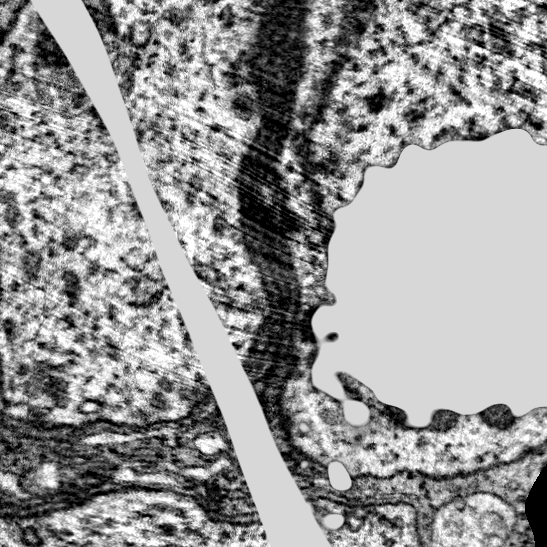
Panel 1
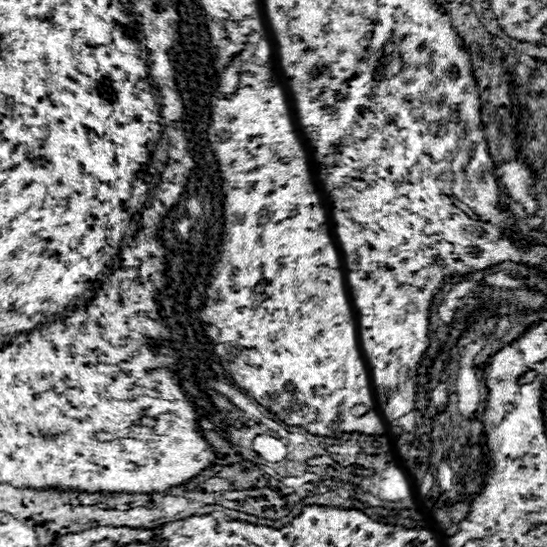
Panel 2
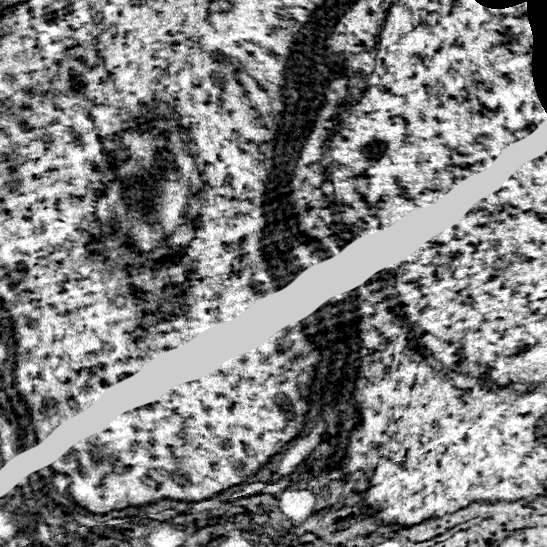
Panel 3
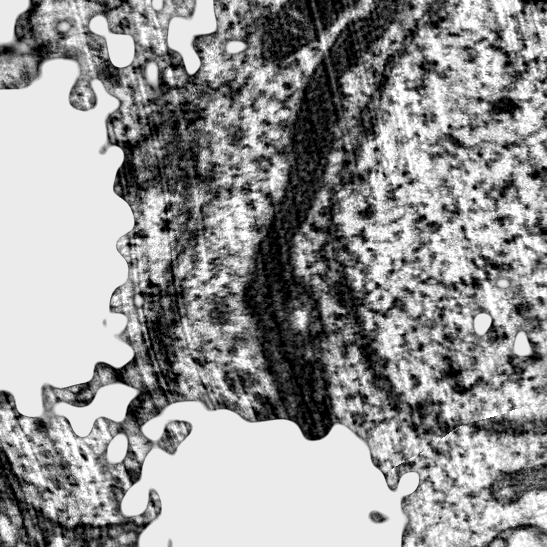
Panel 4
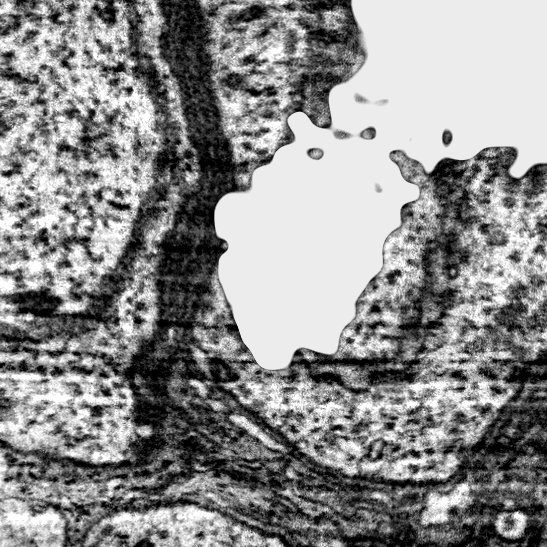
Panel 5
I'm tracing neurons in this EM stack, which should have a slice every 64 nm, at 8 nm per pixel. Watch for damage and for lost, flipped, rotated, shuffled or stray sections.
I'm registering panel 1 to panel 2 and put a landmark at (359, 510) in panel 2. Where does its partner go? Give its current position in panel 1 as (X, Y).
(96, 500)

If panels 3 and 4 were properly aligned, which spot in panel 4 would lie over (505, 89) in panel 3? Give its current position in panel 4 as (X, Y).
(494, 157)

